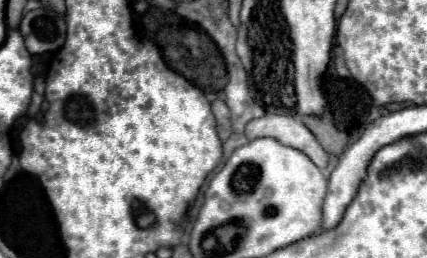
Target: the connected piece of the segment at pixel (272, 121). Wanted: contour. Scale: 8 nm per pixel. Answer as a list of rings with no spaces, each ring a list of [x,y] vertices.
[[[264,115],[264,117],[252,119],[246,125],[244,135],[248,137],[248,141],[258,139],[258,137],[272,137],[272,139],[280,141],[282,145],[300,149],[320,169],[328,165],[328,153],[316,141],[316,137],[310,133],[310,129],[292,115]]]

